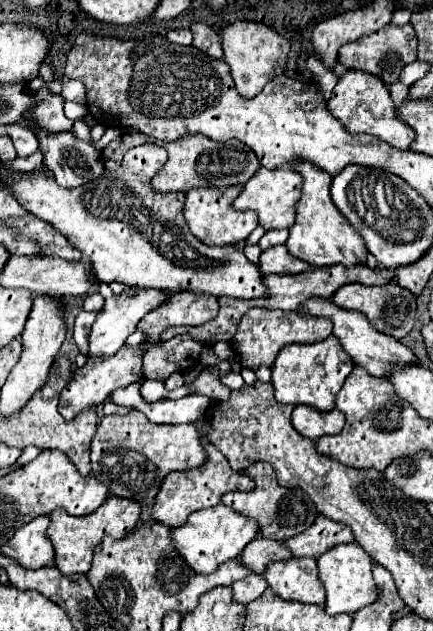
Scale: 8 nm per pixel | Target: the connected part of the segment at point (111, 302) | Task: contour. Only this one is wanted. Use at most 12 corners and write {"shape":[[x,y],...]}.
{"shape":[[125,287],[105,299],[89,335],[89,357],[111,357],[141,317],[165,305],[171,291]]}

